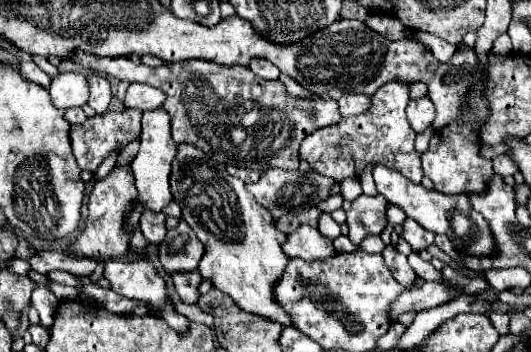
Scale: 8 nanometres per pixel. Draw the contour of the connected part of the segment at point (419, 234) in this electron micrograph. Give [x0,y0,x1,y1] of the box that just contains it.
[403,218,435,252]

